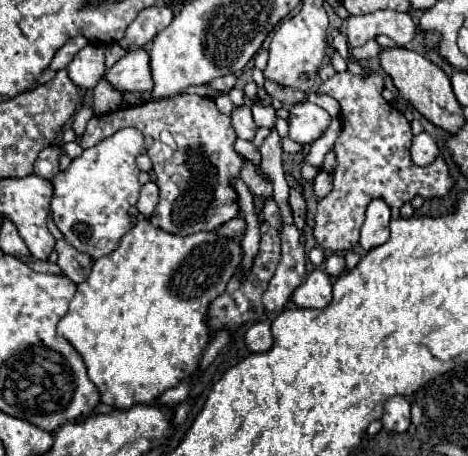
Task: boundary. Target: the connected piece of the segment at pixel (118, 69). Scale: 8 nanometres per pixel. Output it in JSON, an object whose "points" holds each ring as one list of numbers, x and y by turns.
{"points":[[139,48,127,52,119,62,113,64,105,72,105,78,119,92,149,92,153,88,151,70,149,70,149,54]]}

